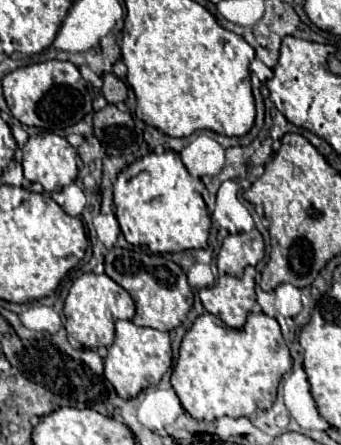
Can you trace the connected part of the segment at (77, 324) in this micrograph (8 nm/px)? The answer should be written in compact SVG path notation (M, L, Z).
M86 273L78 277L64 301L64 315L66 315L66 331L72 335L80 345L98 349L110 347L114 341L114 323L118 319L132 319L134 317L134 301L118 283L114 283L108 275L94 275Z

